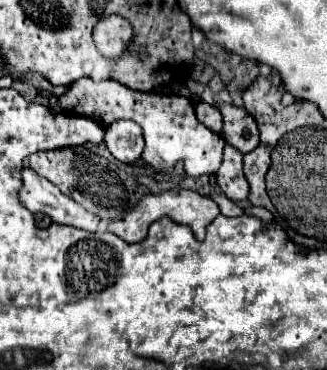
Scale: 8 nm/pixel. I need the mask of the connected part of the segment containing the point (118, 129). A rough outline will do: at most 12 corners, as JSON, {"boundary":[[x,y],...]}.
{"boundary":[[115,121],[105,131],[105,145],[121,163],[141,157],[141,127]]}

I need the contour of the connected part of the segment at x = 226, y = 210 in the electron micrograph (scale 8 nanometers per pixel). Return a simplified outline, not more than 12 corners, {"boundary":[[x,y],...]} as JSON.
{"boundary":[[221,193],[211,197],[217,201],[221,215],[239,217],[245,213],[237,203]]}

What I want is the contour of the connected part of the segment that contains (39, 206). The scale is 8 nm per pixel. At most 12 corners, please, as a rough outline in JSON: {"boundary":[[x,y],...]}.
{"boundary":[[23,167],[19,201],[31,213],[85,231],[85,211],[33,169]]}

